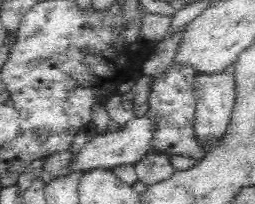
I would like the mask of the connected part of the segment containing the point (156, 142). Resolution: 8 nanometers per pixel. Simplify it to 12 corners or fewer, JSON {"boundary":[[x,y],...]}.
{"boundary":[[170,65],[145,107],[159,128],[153,148],[199,160],[196,72]]}

